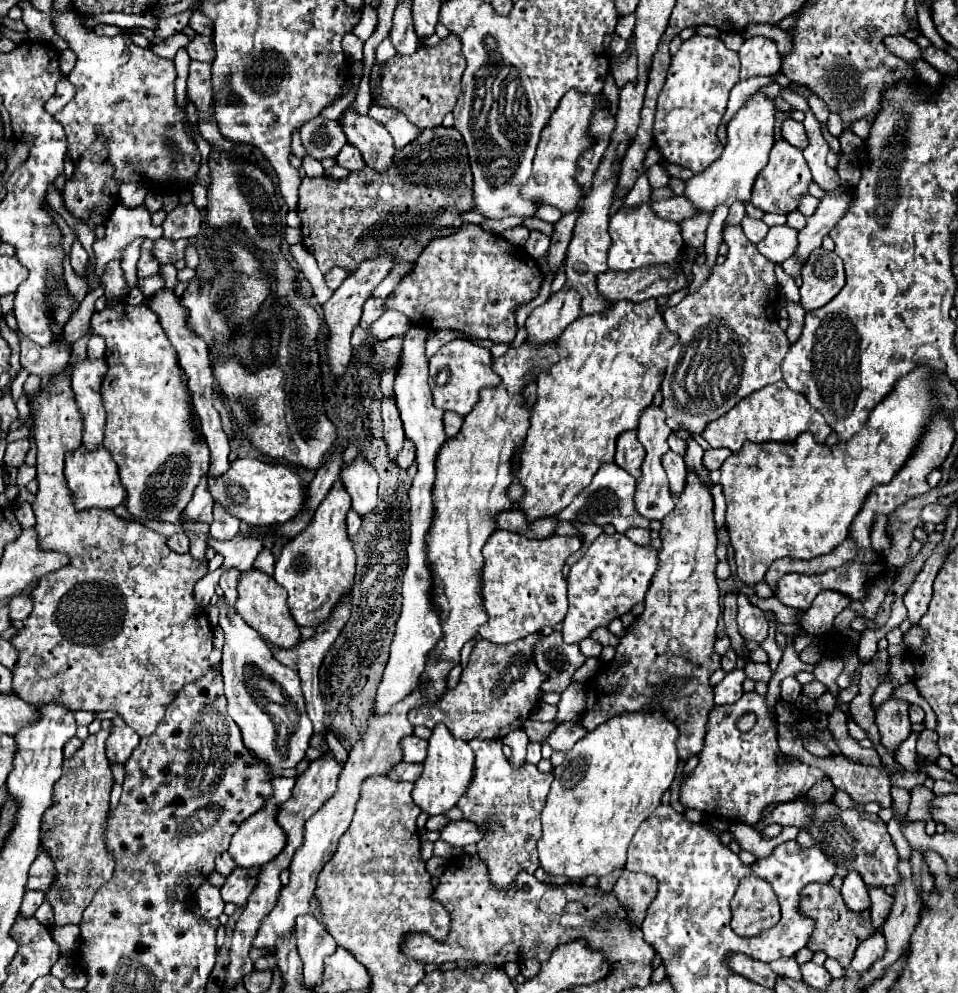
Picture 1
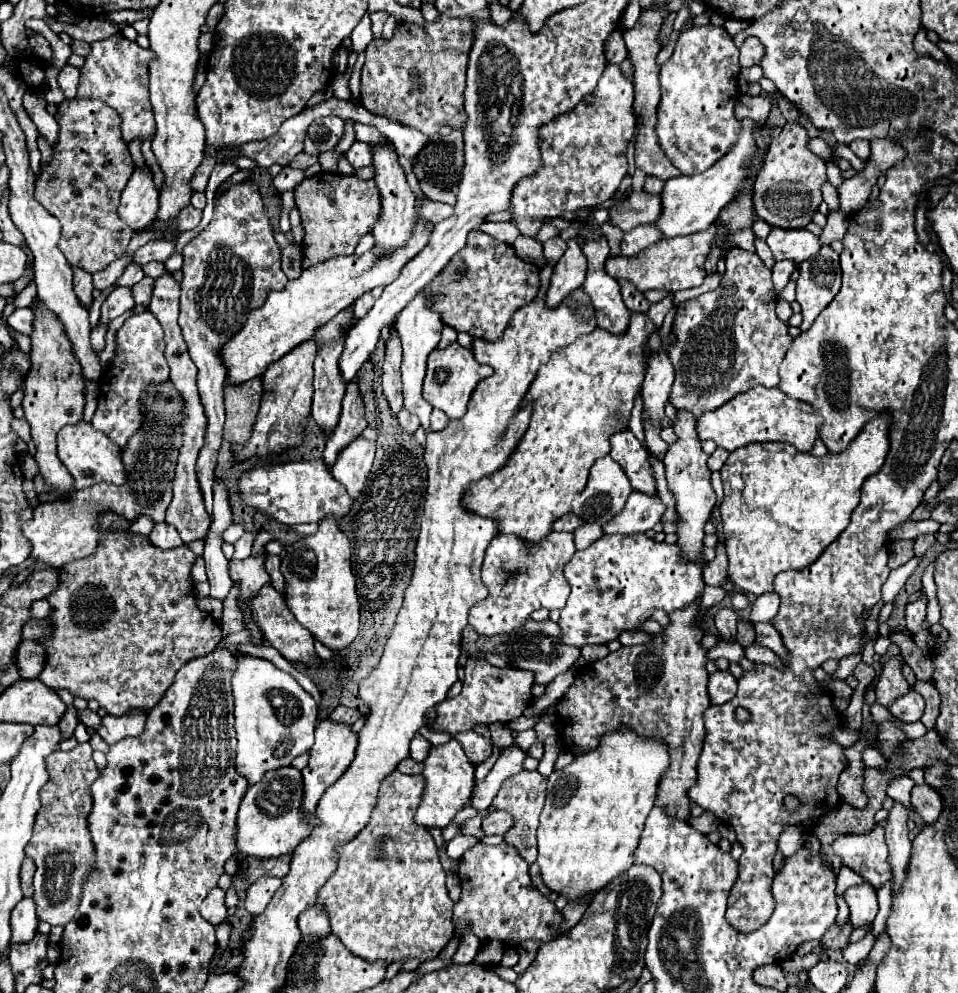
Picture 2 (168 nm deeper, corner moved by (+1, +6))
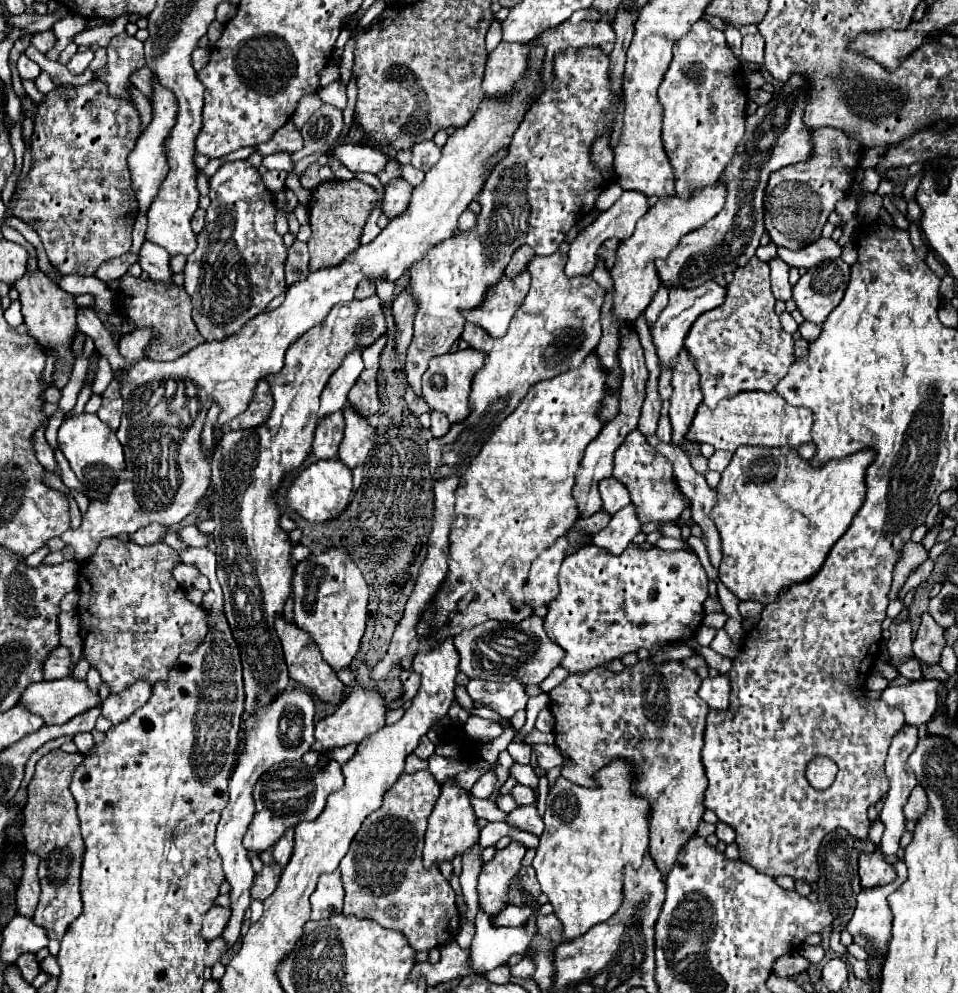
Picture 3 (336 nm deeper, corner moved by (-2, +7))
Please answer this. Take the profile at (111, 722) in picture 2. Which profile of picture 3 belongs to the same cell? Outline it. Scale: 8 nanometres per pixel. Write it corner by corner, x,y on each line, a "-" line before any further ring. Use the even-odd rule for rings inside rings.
140,679
132,683
124,693
108,695
108,699
102,703
102,715
110,719
114,725
122,723
150,699
150,693
152,693
152,683

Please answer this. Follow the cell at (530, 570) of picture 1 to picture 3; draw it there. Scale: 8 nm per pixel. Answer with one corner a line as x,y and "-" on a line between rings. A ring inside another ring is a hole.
566,537
556,539
552,547
548,547
530,569
528,583
524,587
526,603
530,607
540,607
550,603
558,595
558,569
566,557
570,543

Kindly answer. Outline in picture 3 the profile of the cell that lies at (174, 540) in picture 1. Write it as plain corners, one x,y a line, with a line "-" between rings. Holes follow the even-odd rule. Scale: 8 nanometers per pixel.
152,523
152,525
146,525
142,529
138,529
134,535
130,535
130,541
136,543
136,545
152,545
152,543
158,543
160,537
166,533
168,529
164,525
158,525
158,523

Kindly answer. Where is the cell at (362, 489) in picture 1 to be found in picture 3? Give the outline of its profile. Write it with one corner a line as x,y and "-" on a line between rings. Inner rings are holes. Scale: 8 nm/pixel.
346,405
342,409
344,415
344,439
340,443
340,461
346,463
350,469
364,465
370,449
374,447
374,427
358,413
354,411
350,405

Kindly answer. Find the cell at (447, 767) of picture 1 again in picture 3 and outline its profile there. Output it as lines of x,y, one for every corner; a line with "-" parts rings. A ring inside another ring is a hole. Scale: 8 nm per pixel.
448,779
442,785
442,793
428,819
426,847
424,847
424,867
426,869
430,869
432,865
440,865
442,861
452,861
458,855
464,855
468,849
472,849
478,843
478,837
480,837
480,829
476,825
476,815
470,805
468,791
464,791
452,783
454,783
454,779

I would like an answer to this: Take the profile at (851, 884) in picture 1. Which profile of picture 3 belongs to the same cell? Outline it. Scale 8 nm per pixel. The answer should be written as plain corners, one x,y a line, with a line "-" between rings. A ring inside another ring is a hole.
903,860
894,864
897,879
890,885
884,887
874,887
874,889
864,889
858,897
856,897
856,911
850,919
850,923
846,925
846,931
852,935
852,941
856,945
860,945
862,949
866,949
868,957
876,957
880,961
886,959
886,947
890,943
890,927
892,927
892,911
888,907
888,895
898,889
907,879
908,871

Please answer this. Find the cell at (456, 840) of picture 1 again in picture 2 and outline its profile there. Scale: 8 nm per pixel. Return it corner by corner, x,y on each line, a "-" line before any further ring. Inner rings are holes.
489,812
483,822
481,828
485,834
505,834
507,828
511,828
513,818
507,812

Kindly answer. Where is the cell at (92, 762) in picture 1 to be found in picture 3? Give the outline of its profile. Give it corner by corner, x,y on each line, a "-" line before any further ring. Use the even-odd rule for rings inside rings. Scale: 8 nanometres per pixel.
62,749
44,755
38,765
34,779
28,787
28,803
24,807
24,837
26,849
40,855
40,903
34,913
34,923
44,927
50,939
62,941
70,923
82,913
80,901
80,865
84,855
84,841
80,835
80,821
76,815
76,801
68,793
74,767
82,761
80,753
64,753

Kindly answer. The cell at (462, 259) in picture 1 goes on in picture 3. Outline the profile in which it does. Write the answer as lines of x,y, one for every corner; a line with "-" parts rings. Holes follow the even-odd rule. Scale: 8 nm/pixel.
522,271
514,279
502,277
502,281
490,289
490,295
486,297
486,303
482,307
464,311
466,321
484,327
492,337
502,337
516,309
528,295
528,287
530,287
530,275
526,271

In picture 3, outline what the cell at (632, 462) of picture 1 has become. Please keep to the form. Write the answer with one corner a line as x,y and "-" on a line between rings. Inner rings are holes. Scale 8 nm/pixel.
636,429
626,435
624,443
614,455
614,479
618,479
630,491
630,499
632,505
638,509
640,523
676,521
680,513
690,507
690,499
676,491
672,463
668,463
654,447
650,447
646,437

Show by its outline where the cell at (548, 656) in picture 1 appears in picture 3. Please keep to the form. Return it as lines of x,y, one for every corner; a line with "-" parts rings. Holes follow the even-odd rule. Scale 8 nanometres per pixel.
530,615
520,623
486,621
456,635
454,647
458,649
460,655
458,669
470,679
486,679
486,681
518,679
524,685
542,683
550,675
550,671
560,665
560,659
564,657
564,651
548,639
544,631
544,619
536,615

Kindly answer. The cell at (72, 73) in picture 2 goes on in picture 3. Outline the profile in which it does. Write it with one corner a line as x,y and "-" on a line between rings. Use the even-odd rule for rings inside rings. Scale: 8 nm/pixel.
88,49
88,51
78,51
72,59
70,59
70,63
66,65
72,73
76,73
76,75
80,75
80,73
84,73
84,69
90,65
90,61
92,61
92,57
94,57
94,53

